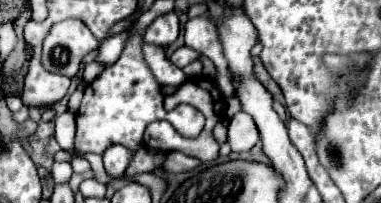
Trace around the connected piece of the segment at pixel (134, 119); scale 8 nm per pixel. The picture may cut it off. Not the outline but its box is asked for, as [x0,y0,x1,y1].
[76,25,204,155]

